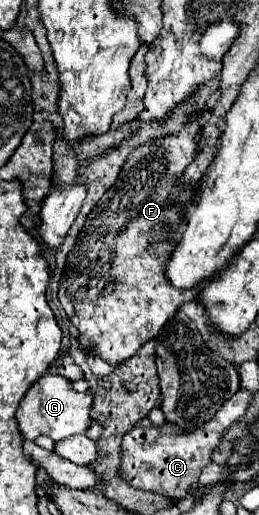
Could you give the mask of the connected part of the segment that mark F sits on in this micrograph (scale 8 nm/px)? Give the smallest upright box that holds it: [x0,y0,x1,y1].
[59,113,201,367]

